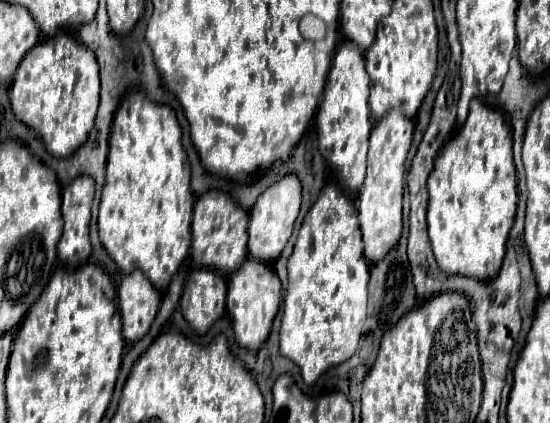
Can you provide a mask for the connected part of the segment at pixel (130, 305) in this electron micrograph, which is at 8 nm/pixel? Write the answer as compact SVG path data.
M133 271L123 277L119 291L119 315L123 325L123 339L127 343L137 343L143 339L159 311L161 295L151 287L151 281L143 271Z

